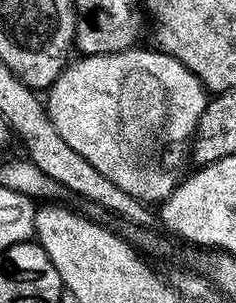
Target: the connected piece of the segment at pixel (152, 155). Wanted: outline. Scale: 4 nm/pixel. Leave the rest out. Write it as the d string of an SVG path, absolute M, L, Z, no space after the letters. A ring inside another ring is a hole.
M142 47L125 48L122 52L113 52L103 56L82 56L78 58L78 61L75 59L73 62L67 63L66 67L62 69L62 73L56 78L54 85L49 88L44 103L50 121L56 126L60 138L64 138L64 142L68 142L68 146L72 146L72 150L76 150L76 154L80 154L80 158L84 158L92 166L96 166L96 170L100 170L100 174L104 174L104 178L116 182L116 186L120 186L120 190L128 190L128 194L132 194L137 200L161 202L168 199L174 187L180 182L180 177L183 175L182 167L185 166L186 160L188 164L188 145L191 143L200 118L206 109L208 93L196 78L196 74L189 72L179 60L157 50L149 52L148 49Z

